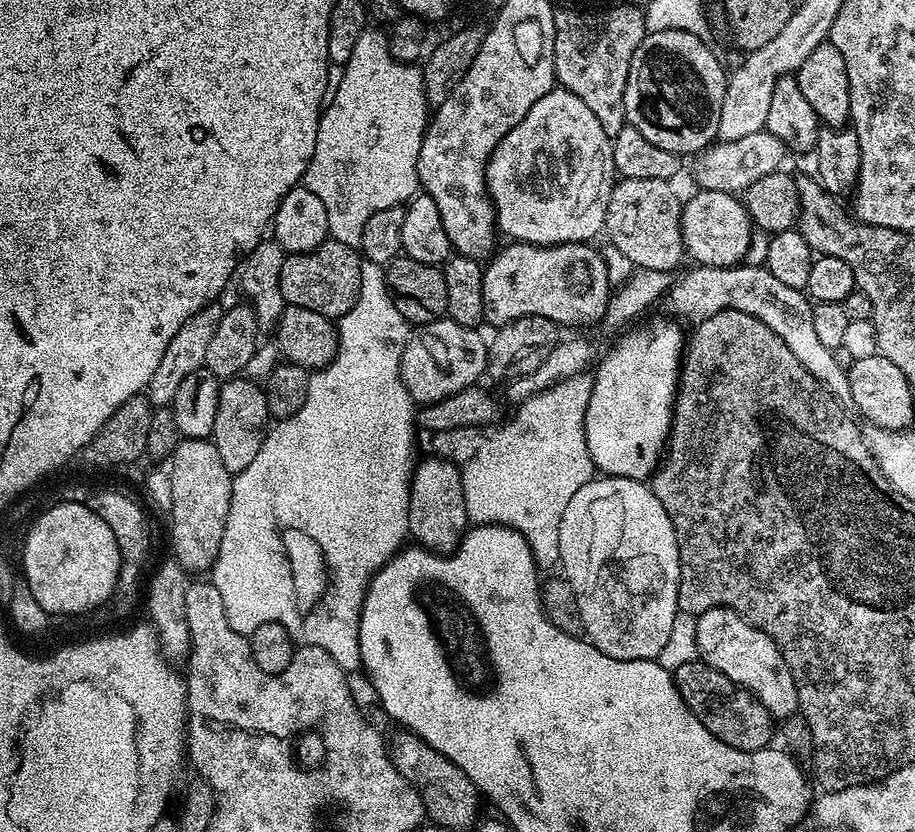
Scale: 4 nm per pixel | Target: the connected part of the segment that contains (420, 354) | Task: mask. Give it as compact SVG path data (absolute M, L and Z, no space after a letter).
M441 318L411 333L400 359L400 377L417 405L433 404L458 390L473 387L488 366L488 344L474 328Z

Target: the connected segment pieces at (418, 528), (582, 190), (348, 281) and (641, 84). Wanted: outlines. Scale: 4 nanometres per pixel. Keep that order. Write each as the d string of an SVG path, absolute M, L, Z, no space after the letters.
M428 454L428 457L422 460L412 470L408 536L416 539L413 541L429 552L451 554L460 545L460 539L470 527L464 497L464 473L461 465L435 454Z
M556 86L546 93L498 142L486 166L484 175L488 183L488 195L496 211L496 226L512 242L521 244L583 244L595 241L596 235L604 232L606 206L610 202L612 186L618 179L614 166L612 137L602 130L598 118L574 94Z
M329 238L322 246L309 252L293 252L282 262L280 289L285 305L306 306L314 314L339 318L354 306L362 282L362 256L355 247L343 244L343 239Z
M664 29L657 32L648 32L644 37L644 41L638 46L638 50L634 50L634 58L630 62L630 78L626 82L626 98L624 99L626 121L635 126L638 134L642 134L642 138L647 138L649 142L654 142L654 146L662 146L662 150L670 150L677 154L685 154L684 152L699 154L717 139L718 118L722 114L722 98L726 94L728 76L726 75L726 68L724 72L723 66L720 65L719 58L706 45L708 44L703 39L687 33L684 29Z

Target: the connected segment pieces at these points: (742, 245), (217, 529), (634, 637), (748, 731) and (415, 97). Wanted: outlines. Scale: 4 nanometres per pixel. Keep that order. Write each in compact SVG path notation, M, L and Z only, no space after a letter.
M696 190L689 200L683 201L680 225L684 250L697 265L705 268L734 268L745 259L752 244L754 225L744 208L743 199L731 192Z
M181 439L170 457L170 485L173 504L172 550L176 558L189 574L207 573L218 558L222 546L222 534L226 530L226 518L232 505L233 473L222 466L222 457L211 439Z
M594 478L574 494L572 504L566 506L566 514L562 526L558 526L558 550L562 554L562 575L569 580L574 590L574 598L580 600L580 613L584 623L583 635L589 644L607 656L617 658L659 658L662 654L662 646L666 646L666 638L671 627L674 626L674 618L677 614L678 596L676 586L678 583L678 542L674 534L674 526L668 523L668 515L660 511L658 498L652 495L651 487L645 486L639 480L617 480L615 478Z
M686 662L686 666L678 666L674 670L676 689L682 694L682 702L690 706L694 718L714 734L726 746L743 752L753 752L769 747L772 740L772 724L774 717L768 713L766 706L758 702L745 688L739 688L734 681L726 678L718 670L703 662Z
M376 26L369 27L360 35L354 46L354 54L350 54L348 61L342 65L341 72L344 73L337 84L335 81L334 91L320 114L314 154L304 172L302 184L322 198L326 206L326 219L330 222L328 231L332 234L359 234L370 214L395 204L407 205L421 191L418 150L422 150L422 138L430 119L423 74L415 63L404 64L391 56L388 37L387 31Z

